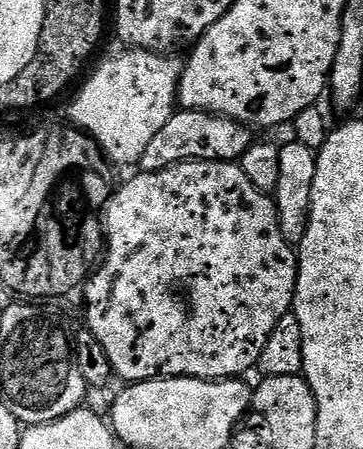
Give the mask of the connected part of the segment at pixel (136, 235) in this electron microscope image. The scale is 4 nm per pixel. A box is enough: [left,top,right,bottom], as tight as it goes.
[85,161,299,383]

